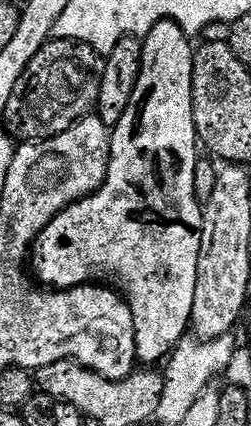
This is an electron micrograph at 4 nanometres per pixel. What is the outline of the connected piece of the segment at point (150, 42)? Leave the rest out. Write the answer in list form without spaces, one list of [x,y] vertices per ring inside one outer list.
[[[169,21],[158,22],[142,39],[137,84],[133,88],[133,94],[129,96],[129,104],[125,108],[121,120],[110,131],[111,155],[107,161],[107,175],[105,176],[105,180],[98,183],[97,189],[88,194],[87,197],[79,199],[79,201],[74,202],[71,206],[66,206],[66,208],[39,233],[38,238],[36,238],[33,243],[33,249],[29,254],[29,266],[33,274],[33,269],[35,269],[36,275],[34,274],[34,277],[38,279],[44,287],[50,288],[52,291],[66,292],[74,290],[76,286],[86,286],[88,284],[106,284],[108,287],[118,291],[123,301],[126,302],[129,309],[131,309],[131,315],[135,321],[135,357],[143,364],[155,364],[151,362],[159,361],[162,363],[164,359],[170,355],[171,351],[174,350],[180,342],[184,341],[191,324],[193,292],[197,288],[201,202],[200,199],[199,202],[195,199],[195,146],[197,150],[195,121],[193,120],[193,60],[195,59],[195,50],[193,49],[193,45],[191,46],[191,42],[192,39],[177,23]]]

